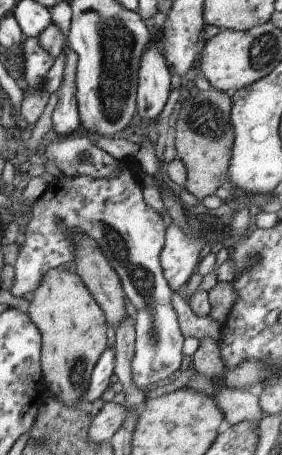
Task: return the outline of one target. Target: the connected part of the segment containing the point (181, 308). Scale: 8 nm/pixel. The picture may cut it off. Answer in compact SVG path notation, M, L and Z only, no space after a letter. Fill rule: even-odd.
M172 291L171 306L174 307L176 316L178 317L180 332L184 338L195 337L195 339L200 340L203 336L211 336L212 340L215 340L217 343L222 338L223 331L220 327L223 326L223 324L212 321L210 317L202 318L195 315L193 310L188 306L187 301L183 299L181 292Z

